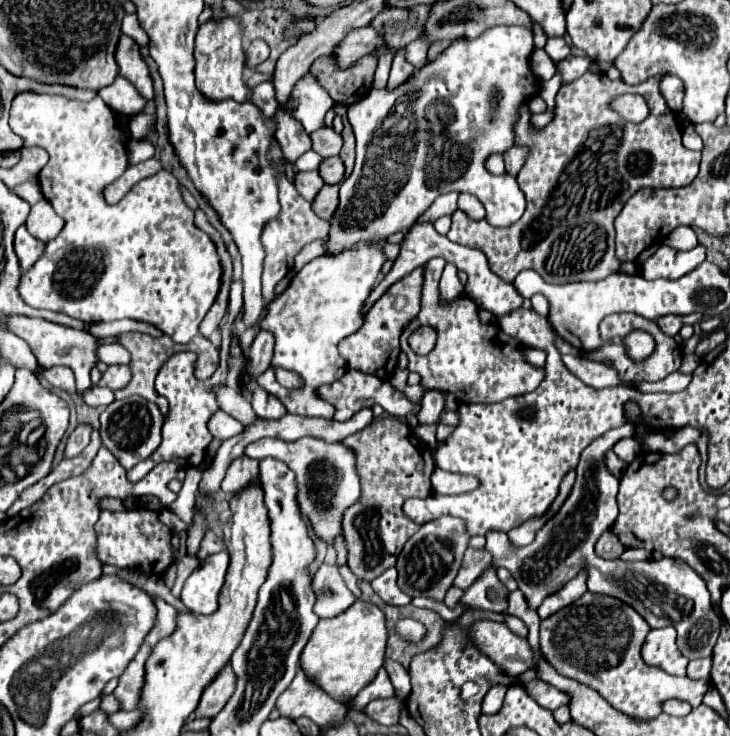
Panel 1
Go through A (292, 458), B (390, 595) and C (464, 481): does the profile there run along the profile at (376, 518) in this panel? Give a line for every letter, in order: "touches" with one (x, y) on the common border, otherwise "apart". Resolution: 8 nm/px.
A: touches (359, 484)
B: touches (381, 573)
C: touches (430, 480)

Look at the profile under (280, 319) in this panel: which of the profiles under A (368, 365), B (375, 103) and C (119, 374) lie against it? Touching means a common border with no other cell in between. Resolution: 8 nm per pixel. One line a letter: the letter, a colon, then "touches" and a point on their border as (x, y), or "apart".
A: touches (343, 339)
B: touches (355, 246)
C: apart

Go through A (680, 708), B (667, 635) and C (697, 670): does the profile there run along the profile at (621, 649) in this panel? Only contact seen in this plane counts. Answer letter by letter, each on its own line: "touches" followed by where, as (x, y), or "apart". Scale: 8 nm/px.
A: touches (676, 698)
B: touches (653, 665)
C: touches (696, 679)

